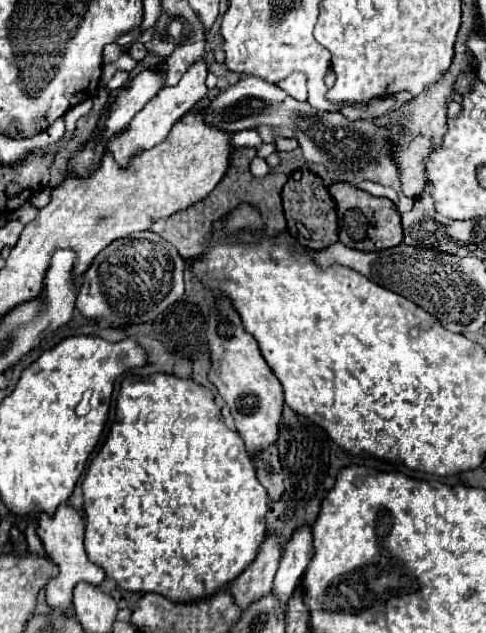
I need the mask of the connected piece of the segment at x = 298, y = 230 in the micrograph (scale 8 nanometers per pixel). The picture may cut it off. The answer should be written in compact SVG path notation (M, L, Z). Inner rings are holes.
M298 169L288 177L288 183L282 191L284 213L288 221L288 233L302 245L312 251L322 251L338 241L338 215L336 203L328 195L322 179L308 169Z

